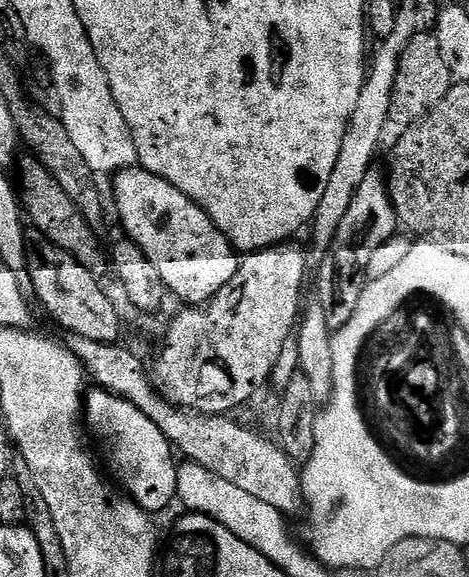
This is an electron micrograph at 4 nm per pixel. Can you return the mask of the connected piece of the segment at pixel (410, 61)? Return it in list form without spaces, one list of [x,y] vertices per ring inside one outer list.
[[[417,31],[409,40],[406,50],[400,56],[400,65],[394,78],[393,94],[390,98],[388,119],[394,125],[411,126],[424,119],[432,109],[446,98],[452,79],[449,68],[438,50],[438,42],[431,31]]]

